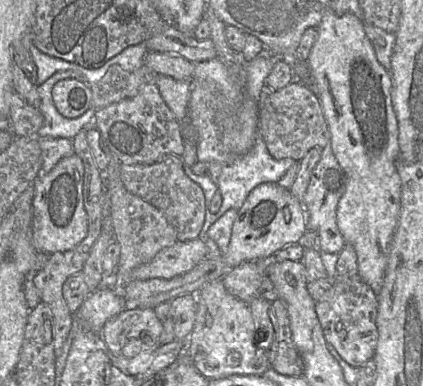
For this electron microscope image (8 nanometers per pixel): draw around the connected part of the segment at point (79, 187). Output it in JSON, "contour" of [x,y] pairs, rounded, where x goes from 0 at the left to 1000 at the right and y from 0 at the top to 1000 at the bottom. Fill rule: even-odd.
{"contour":[[[177,396],[83,464],[73,622],[87,653],[123,661],[165,648],[199,622],[208,601],[208,560],[196,521],[196,474],[196,420]]]}

